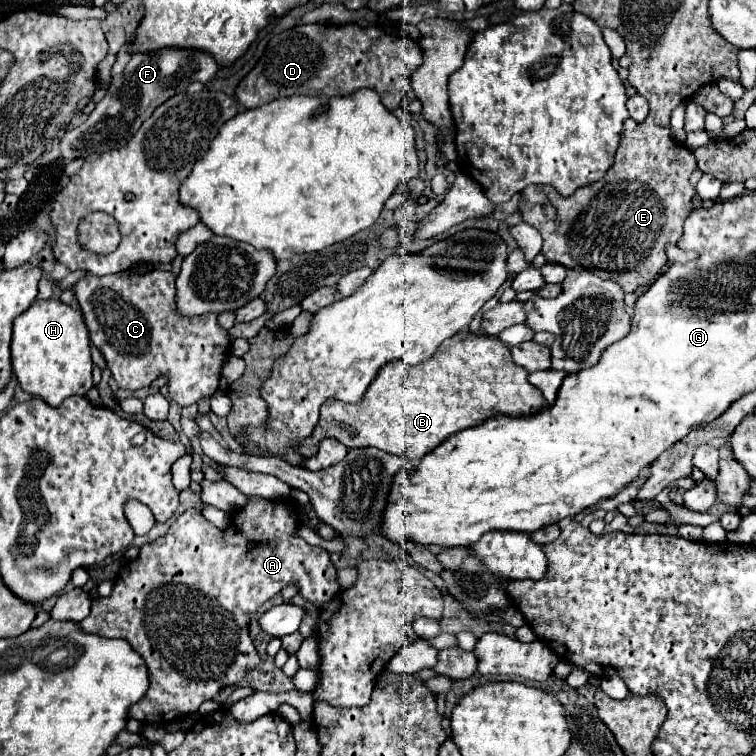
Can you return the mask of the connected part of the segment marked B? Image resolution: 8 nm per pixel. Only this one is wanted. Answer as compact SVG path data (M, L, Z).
M457 334L453 340L445 340L441 348L435 352L433 358L429 358L423 364L417 366L405 366L401 360L389 362L387 368L383 368L377 374L377 380L369 386L369 392L365 394L365 400L361 404L345 404L341 400L327 400L321 406L321 418L317 428L309 438L305 438L299 444L299 452L303 456L313 456L317 452L321 438L335 438L347 448L379 448L389 454L397 454L403 460L419 460L425 454L429 454L433 448L437 448L443 440L447 440L451 434L473 428L483 424L487 418L505 414L505 416L529 416L533 412L539 412L547 408L545 398L541 392L527 382L525 368L517 366L511 358L509 348L501 344L497 338L487 338L479 334Z

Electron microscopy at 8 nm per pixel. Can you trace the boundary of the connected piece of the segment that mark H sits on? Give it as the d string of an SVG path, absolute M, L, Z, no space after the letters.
M53 298L35 302L13 322L11 366L21 390L49 402L49 406L59 406L71 394L85 396L93 386L93 362L83 314Z

